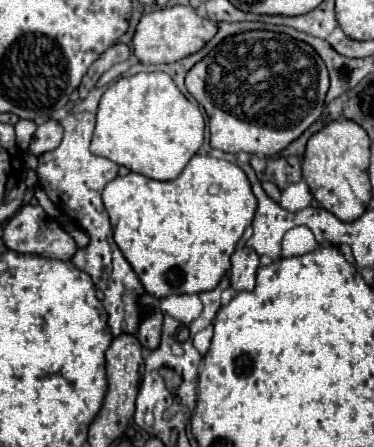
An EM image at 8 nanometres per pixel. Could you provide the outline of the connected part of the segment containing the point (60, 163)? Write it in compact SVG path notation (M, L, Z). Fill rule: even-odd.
M91 112L67 114L61 120L61 126L65 128L61 144L55 150L39 156L39 168L37 168L39 184L49 196L49 200L55 204L55 208L63 212L65 216L69 216L71 220L75 220L89 236L89 244L85 248L79 248L75 256L71 258L71 262L79 270L87 272L95 288L103 292L105 296L103 308L109 316L107 324L109 324L111 334L113 336L121 336L121 334L135 336L141 320L147 314L147 310L139 304L139 298L145 294L145 288L139 282L137 274L133 272L131 264L121 254L119 246L113 242L113 230L109 224L109 216L101 202L101 192L107 182L117 178L119 166L107 158L93 156L89 150L93 128L95 128L95 114Z

